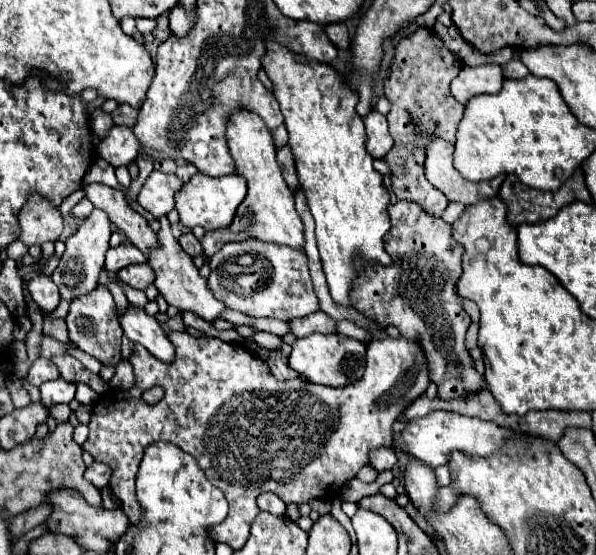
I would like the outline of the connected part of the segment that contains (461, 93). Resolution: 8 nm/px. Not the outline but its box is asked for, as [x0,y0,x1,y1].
[450,63,502,103]

